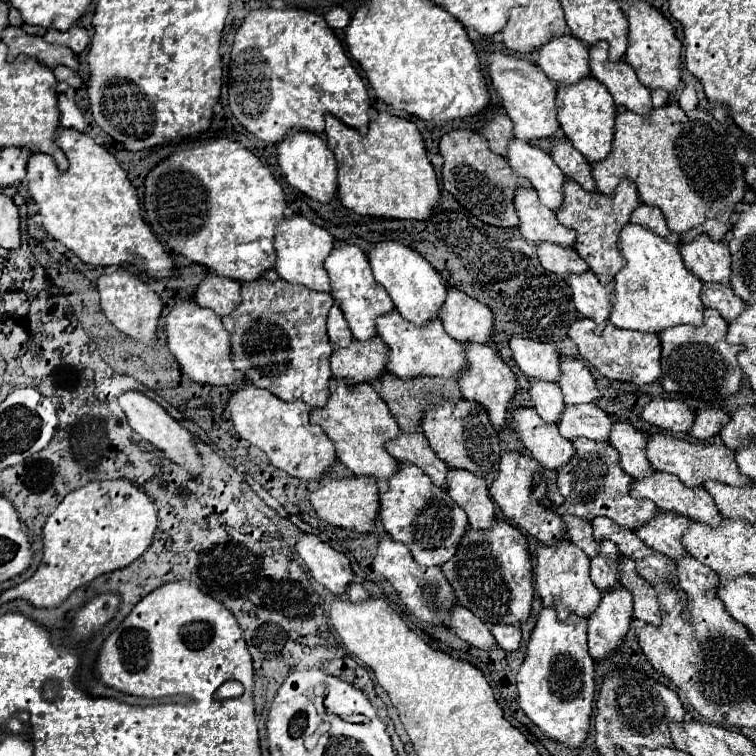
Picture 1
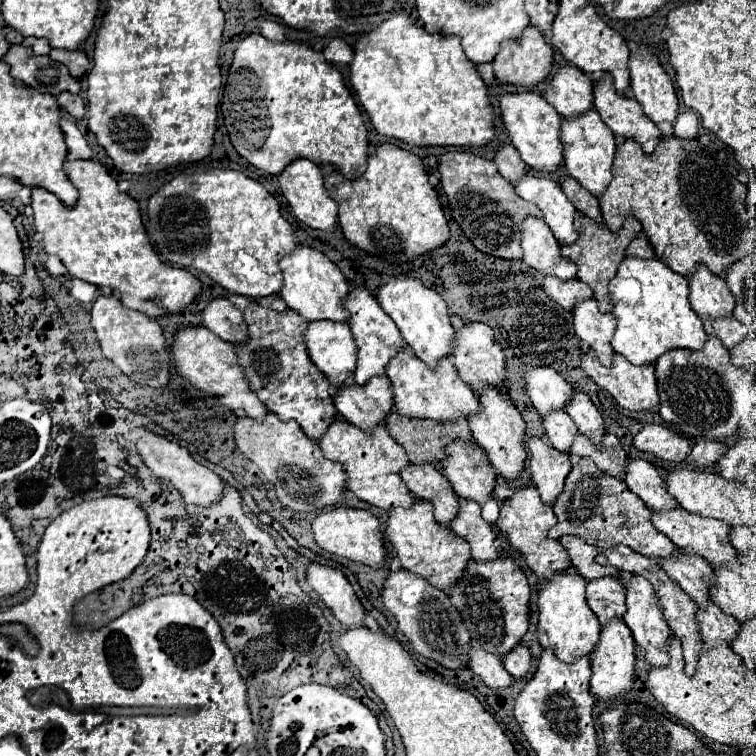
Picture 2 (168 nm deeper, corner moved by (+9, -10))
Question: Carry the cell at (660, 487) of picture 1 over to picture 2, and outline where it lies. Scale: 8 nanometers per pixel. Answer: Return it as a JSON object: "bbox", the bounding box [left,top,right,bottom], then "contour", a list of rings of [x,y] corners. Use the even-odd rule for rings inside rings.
{"bbox":[652,509,738,567],"contour":[[[672,509],[672,511],[654,511],[652,523],[666,537],[670,537],[676,547],[684,547],[684,551],[690,551],[692,555],[702,557],[712,567],[722,567],[724,563],[730,563],[738,555],[738,551],[730,543],[730,529],[732,527],[728,523],[720,521],[720,519],[692,515],[692,513],[684,511],[684,509]]]}

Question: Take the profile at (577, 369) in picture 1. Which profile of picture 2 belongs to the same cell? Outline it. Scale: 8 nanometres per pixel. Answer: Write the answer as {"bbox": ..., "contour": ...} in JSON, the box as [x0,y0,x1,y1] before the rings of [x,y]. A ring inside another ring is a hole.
{"bbox":[566,393,606,443],"contour":[[[574,393],[570,405],[566,407],[566,413],[574,419],[574,423],[578,425],[582,435],[596,439],[596,443],[602,443],[602,439],[606,435],[604,419],[586,393]]]}

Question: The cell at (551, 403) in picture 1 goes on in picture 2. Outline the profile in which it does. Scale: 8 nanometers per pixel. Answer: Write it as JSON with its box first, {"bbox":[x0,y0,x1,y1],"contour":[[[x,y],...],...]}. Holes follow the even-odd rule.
{"bbox":[544,411,578,453],"contour":[[[554,411],[548,417],[544,417],[544,429],[546,429],[548,441],[558,451],[570,453],[574,437],[578,435],[578,427],[576,427],[576,423],[572,423],[572,419],[566,411]]]}

